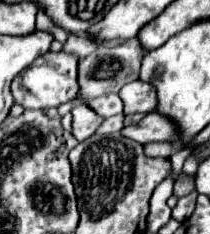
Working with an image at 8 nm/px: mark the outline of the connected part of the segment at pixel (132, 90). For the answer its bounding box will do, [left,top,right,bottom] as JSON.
[119,80,157,114]

